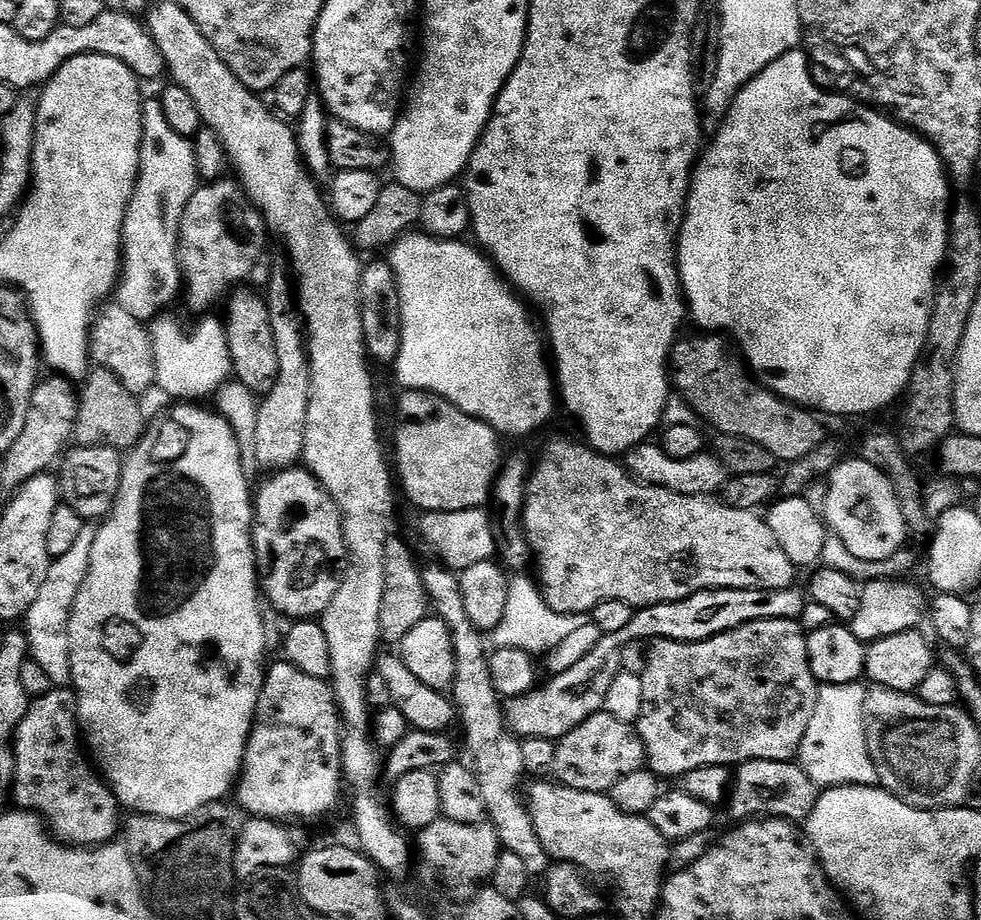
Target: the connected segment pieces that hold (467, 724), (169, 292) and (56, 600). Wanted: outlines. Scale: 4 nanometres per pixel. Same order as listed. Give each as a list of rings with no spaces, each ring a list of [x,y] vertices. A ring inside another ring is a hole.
[[[432,562],[429,568],[422,571],[422,586],[426,586],[426,594],[431,611],[435,619],[440,620],[450,630],[450,638],[454,642],[454,674],[450,689],[450,699],[458,709],[458,720],[464,723],[464,736],[468,739],[468,752],[472,755],[471,767],[476,773],[476,781],[482,790],[482,799],[488,803],[488,820],[492,828],[498,834],[501,847],[507,851],[516,853],[518,858],[525,863],[529,877],[538,878],[548,871],[550,857],[548,852],[537,838],[532,825],[532,817],[529,816],[525,801],[522,799],[522,784],[520,779],[525,779],[526,773],[522,762],[522,743],[515,732],[508,727],[508,721],[504,719],[504,704],[502,697],[497,692],[491,678],[491,666],[489,664],[489,649],[484,649],[485,633],[477,629],[466,612],[466,605],[462,598],[462,590],[459,589],[460,578],[452,569]]]
[[[145,99],[142,114],[142,146],[140,147],[140,173],[136,179],[136,189],[128,203],[124,230],[122,233],[122,267],[115,299],[126,310],[139,320],[151,322],[165,311],[164,308],[175,296],[182,292],[180,274],[180,258],[178,245],[180,242],[180,219],[186,210],[186,202],[196,193],[198,177],[196,175],[196,159],[192,149],[192,140],[182,134],[174,134],[170,122],[166,122],[166,114],[162,114],[159,99]]]
[[[85,523],[82,534],[71,549],[49,563],[46,582],[42,582],[42,590],[38,590],[34,606],[30,606],[22,621],[22,630],[28,635],[28,655],[31,660],[38,662],[38,666],[42,666],[53,688],[67,688],[72,682],[70,618],[78,590],[82,590],[82,582],[86,582],[86,574],[90,570],[90,550],[94,550],[94,538],[99,529],[99,523]]]

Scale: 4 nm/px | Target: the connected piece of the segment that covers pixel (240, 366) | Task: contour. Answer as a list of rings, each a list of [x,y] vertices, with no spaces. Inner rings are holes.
[[[241,287],[227,297],[228,317],[223,317],[226,338],[229,340],[230,358],[235,379],[251,392],[269,392],[278,378],[278,350],[274,350],[274,334],[270,330],[268,302],[250,289]],[[233,295],[233,296],[232,296]],[[232,296],[232,297],[231,297]]]

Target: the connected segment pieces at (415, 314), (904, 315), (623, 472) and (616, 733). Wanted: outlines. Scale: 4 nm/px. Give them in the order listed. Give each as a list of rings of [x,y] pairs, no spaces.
[[[412,234],[400,236],[390,248],[390,252],[392,252],[390,263],[398,278],[398,294],[402,302],[402,346],[394,365],[396,380],[401,384],[399,387],[414,392],[432,392],[435,396],[441,396],[443,400],[450,402],[467,416],[489,424],[501,437],[530,435],[535,428],[542,427],[551,418],[556,404],[558,408],[558,392],[554,387],[554,372],[550,367],[550,360],[548,364],[547,358],[544,357],[544,340],[540,337],[539,330],[532,325],[532,320],[528,317],[527,306],[519,300],[521,297],[514,291],[513,285],[509,284],[507,279],[501,275],[495,263],[483,251],[473,247],[471,243],[468,245],[464,244],[468,242],[460,240],[437,240],[436,237],[427,234],[410,235]]]
[[[800,51],[787,52],[770,62],[766,70],[736,95],[723,124],[711,137],[712,145],[709,148],[707,145],[699,157],[676,245],[682,295],[691,319],[693,316],[700,327],[697,329],[708,334],[732,335],[744,347],[747,363],[760,371],[760,383],[783,400],[825,417],[868,416],[896,399],[899,401],[907,393],[912,372],[924,349],[938,273],[948,254],[950,181],[935,146],[919,132],[900,132],[900,128],[892,128],[892,124],[880,120],[880,116],[860,112],[860,108],[848,104],[848,100],[828,100],[824,89],[814,79],[814,72],[812,76],[808,69],[807,54]]]
[[[552,440],[545,446],[540,461],[538,459],[535,461],[532,475],[528,478],[528,497],[524,499],[522,509],[524,536],[532,548],[538,587],[550,610],[558,614],[578,614],[579,612],[591,614],[602,602],[626,602],[633,610],[639,610],[662,602],[685,600],[690,598],[690,594],[698,594],[707,588],[782,590],[793,587],[797,583],[798,569],[792,565],[790,558],[786,558],[782,546],[778,546],[774,533],[771,532],[768,521],[763,515],[738,510],[716,496],[687,496],[653,484],[642,484],[624,467],[623,463],[581,444],[575,444],[572,440]]]
[[[605,711],[596,712],[590,718],[586,718],[586,722],[582,722],[582,726],[574,726],[574,730],[570,730],[570,734],[566,734],[560,740],[555,741],[555,745],[554,766],[551,775],[565,788],[573,788],[583,792],[603,792],[607,794],[614,786],[614,782],[626,778],[626,774],[641,771],[648,759],[642,738],[635,727],[614,718],[614,714]]]

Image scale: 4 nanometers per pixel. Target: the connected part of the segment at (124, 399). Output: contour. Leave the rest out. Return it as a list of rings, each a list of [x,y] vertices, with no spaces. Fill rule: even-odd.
[[[93,367],[89,371],[78,392],[77,425],[74,440],[80,446],[106,445],[117,450],[131,450],[143,438],[146,431],[146,419],[140,409],[141,401],[126,390],[126,386],[110,369]]]

